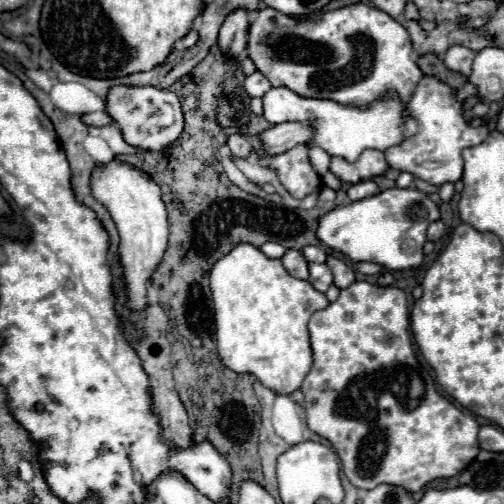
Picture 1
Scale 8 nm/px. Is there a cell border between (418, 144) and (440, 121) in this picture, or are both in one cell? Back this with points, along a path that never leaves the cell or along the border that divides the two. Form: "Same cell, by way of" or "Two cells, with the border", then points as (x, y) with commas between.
Same cell, by way of (428, 125), (432, 115)

